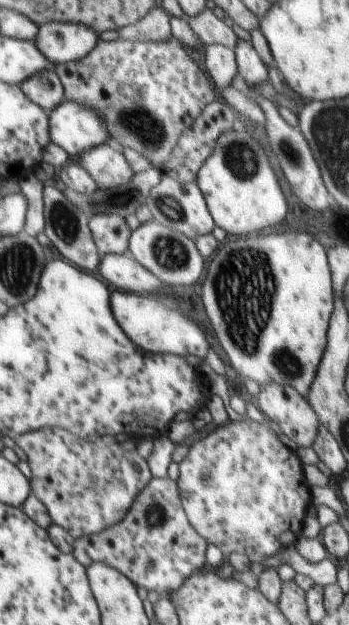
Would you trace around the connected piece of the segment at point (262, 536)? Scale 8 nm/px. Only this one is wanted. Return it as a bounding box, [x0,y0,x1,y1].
[179,420,309,564]

